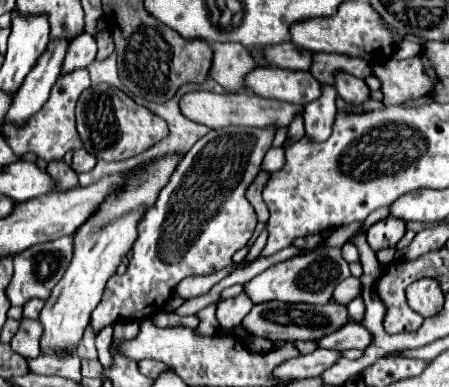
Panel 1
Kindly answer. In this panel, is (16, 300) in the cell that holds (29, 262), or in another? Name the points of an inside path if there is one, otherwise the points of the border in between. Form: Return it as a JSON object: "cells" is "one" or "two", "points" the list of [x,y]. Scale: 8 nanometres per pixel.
{"cells":"one","points":[[15,293]]}

